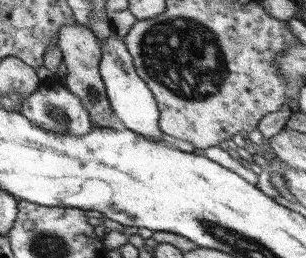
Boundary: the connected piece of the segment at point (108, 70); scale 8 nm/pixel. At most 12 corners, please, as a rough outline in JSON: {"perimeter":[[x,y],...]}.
{"perimeter":[[123,38],[99,42],[100,73],[115,116],[162,140],[151,89]]}

